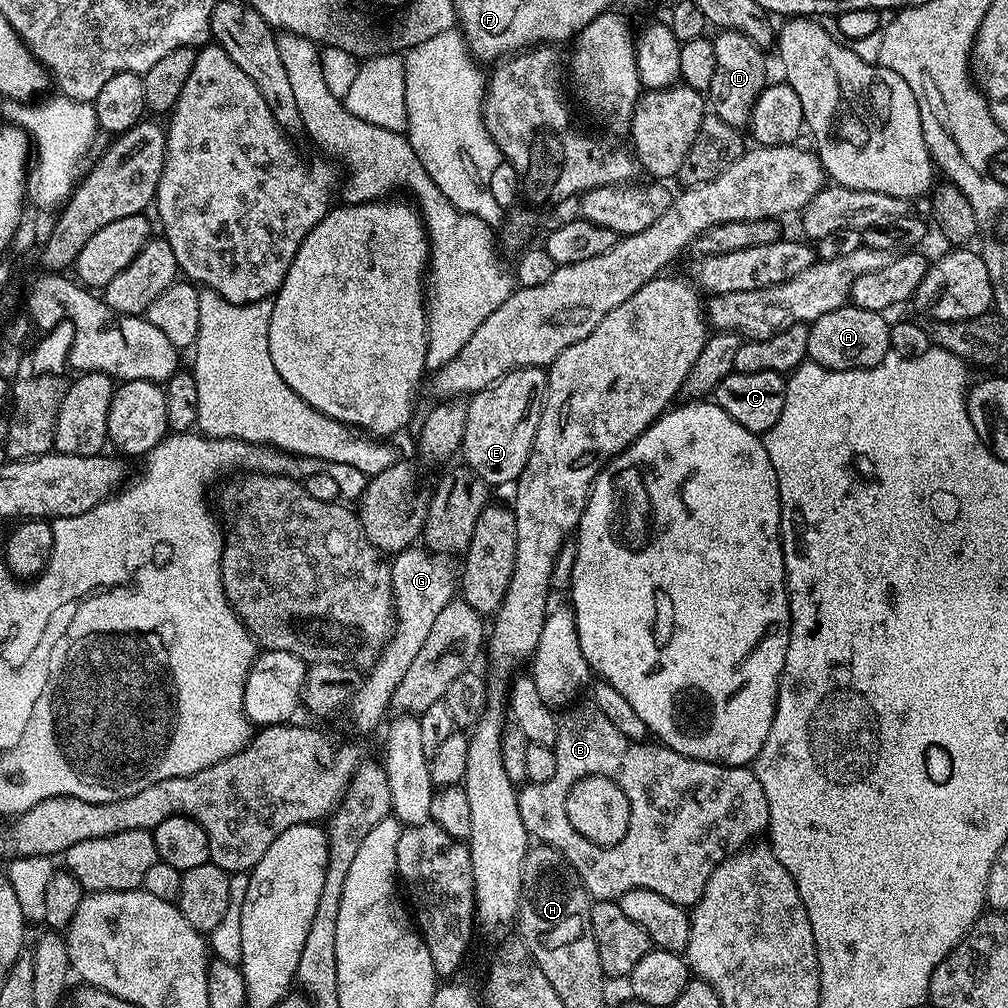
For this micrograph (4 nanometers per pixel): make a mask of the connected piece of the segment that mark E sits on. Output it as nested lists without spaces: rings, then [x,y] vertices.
[[[515,368],[467,401],[463,463],[488,485],[511,485],[519,480],[532,453],[532,443],[540,421],[540,406],[547,389],[548,373],[544,368]]]

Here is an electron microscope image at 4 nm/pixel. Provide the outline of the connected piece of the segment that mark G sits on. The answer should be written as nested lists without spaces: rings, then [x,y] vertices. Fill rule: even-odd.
[[[413,546],[397,553],[390,562],[393,608],[396,619],[391,639],[383,648],[374,667],[367,671],[348,705],[355,728],[370,732],[377,728],[391,707],[393,692],[422,648],[434,621],[444,606],[455,597],[458,582],[451,561],[427,549]]]

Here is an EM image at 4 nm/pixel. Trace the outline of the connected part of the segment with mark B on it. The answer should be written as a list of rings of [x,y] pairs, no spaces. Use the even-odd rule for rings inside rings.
[[[572,706],[557,719],[558,738],[556,739],[556,761],[554,762],[554,778],[550,778],[550,782],[542,782],[541,784],[525,783],[523,787],[517,791],[516,798],[518,800],[518,814],[522,814],[522,826],[526,826],[529,837],[533,841],[546,844],[552,847],[556,852],[563,856],[569,868],[576,873],[580,884],[588,891],[589,897],[593,901],[598,900],[615,900],[619,901],[620,897],[626,895],[630,890],[646,890],[654,894],[660,894],[662,898],[666,898],[670,902],[681,906],[691,906],[696,904],[702,898],[702,894],[706,890],[706,882],[710,878],[710,874],[714,874],[714,870],[723,863],[728,857],[733,856],[751,845],[756,835],[767,833],[768,831],[768,807],[766,806],[766,794],[762,790],[762,782],[758,782],[755,771],[751,767],[741,766],[739,768],[729,768],[727,764],[711,764],[705,760],[695,760],[694,758],[686,758],[682,754],[678,754],[673,748],[665,748],[659,742],[641,742],[626,738],[626,734],[619,732],[610,722],[610,718],[606,718],[606,714],[602,714],[595,706],[587,706],[588,708],[576,708]],[[594,776],[605,776],[610,778],[616,784],[616,787],[622,790],[624,799],[628,801],[628,828],[625,830],[620,841],[616,844],[608,844],[601,846],[597,841],[584,836],[572,824],[570,808],[566,801],[569,799],[570,793],[579,785],[581,780],[586,780]]]

